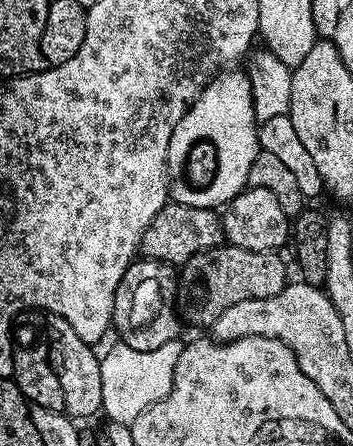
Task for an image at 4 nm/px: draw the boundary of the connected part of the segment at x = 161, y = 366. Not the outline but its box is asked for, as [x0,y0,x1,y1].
[101,340,183,425]

